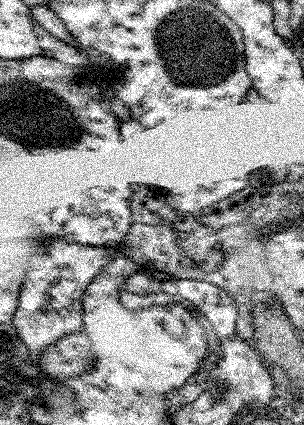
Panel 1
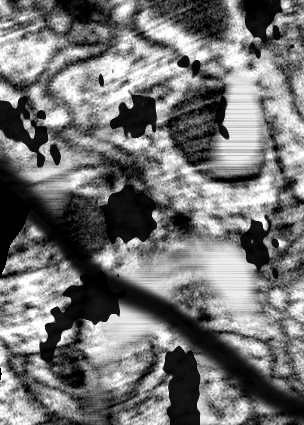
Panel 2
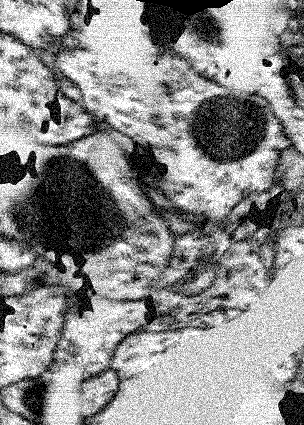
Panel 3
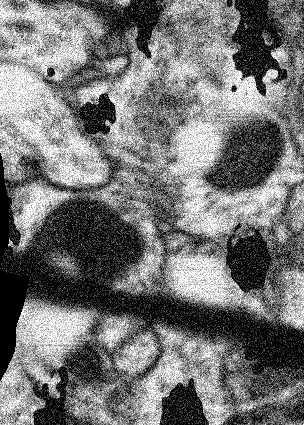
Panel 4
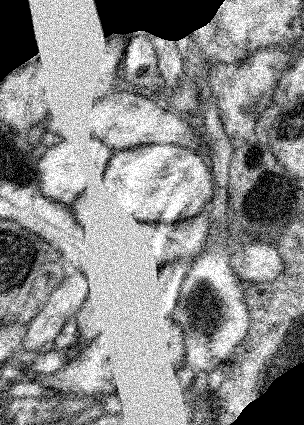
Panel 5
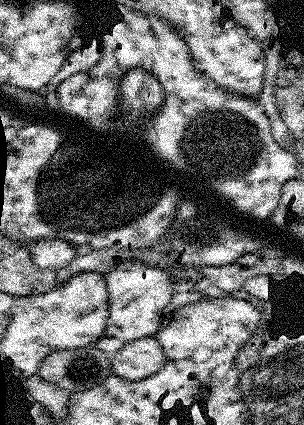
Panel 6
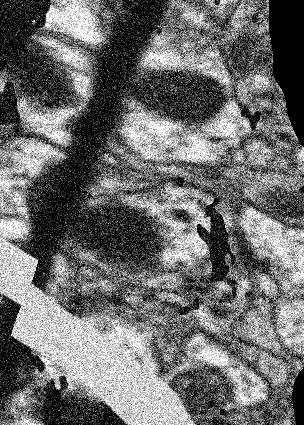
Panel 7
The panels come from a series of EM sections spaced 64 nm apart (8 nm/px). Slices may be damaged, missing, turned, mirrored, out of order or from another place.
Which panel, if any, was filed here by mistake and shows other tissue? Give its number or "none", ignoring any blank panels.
5

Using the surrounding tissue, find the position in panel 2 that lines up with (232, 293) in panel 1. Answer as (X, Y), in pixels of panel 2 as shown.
(266, 340)

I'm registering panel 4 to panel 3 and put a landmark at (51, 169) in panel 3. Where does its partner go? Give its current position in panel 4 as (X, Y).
(63, 217)

